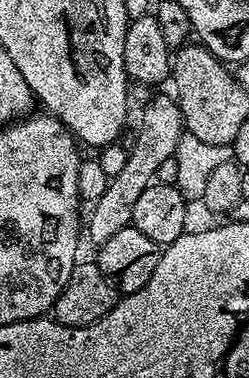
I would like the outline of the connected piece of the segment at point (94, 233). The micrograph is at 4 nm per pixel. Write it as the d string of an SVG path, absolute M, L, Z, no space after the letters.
M175 97L152 98L148 107L140 114L140 127L136 130L136 139L128 150L128 159L125 167L118 175L109 177L108 186L101 198L91 203L90 211L86 214L86 238L93 242L93 247L98 248L110 240L110 236L122 232L122 228L132 225L134 216L134 204L138 196L147 186L153 185L156 177L156 169L162 160L175 155L179 140L186 133L184 117L180 111Z

